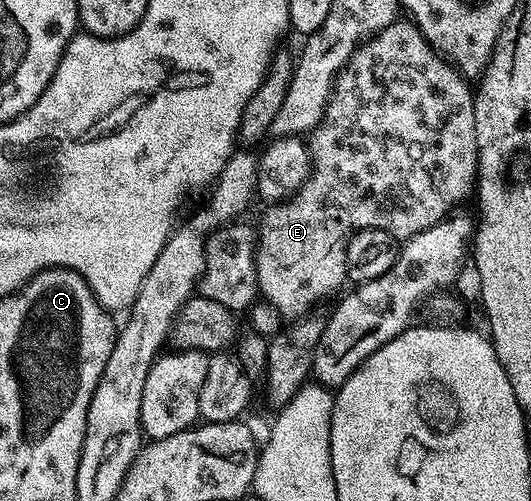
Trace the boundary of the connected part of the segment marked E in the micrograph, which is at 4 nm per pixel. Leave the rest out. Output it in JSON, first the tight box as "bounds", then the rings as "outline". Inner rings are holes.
{"bounds":[255,18,479,322],"outline":[[[396,18],[389,26],[385,26],[374,36],[363,41],[349,58],[347,65],[335,75],[335,85],[331,87],[331,97],[327,103],[323,117],[318,125],[312,128],[306,141],[307,150],[311,154],[311,173],[307,181],[299,187],[299,191],[289,200],[275,202],[263,216],[263,221],[257,224],[257,243],[255,245],[255,273],[259,283],[259,296],[267,299],[287,322],[295,322],[306,317],[310,308],[318,306],[322,300],[330,296],[338,297],[344,291],[343,284],[347,278],[347,247],[352,236],[360,228],[376,228],[393,234],[395,239],[406,242],[413,236],[442,223],[452,215],[458,204],[472,199],[477,188],[477,173],[479,171],[479,151],[477,150],[477,130],[475,129],[475,98],[472,85],[467,85],[462,72],[440,53],[421,34],[414,22],[407,18]]]}

